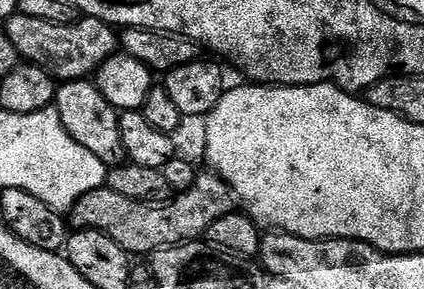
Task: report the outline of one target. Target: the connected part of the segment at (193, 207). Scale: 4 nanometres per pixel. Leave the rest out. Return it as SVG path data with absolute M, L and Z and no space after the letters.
M215 172L207 173L197 173L190 189L177 193L167 202L159 204L135 202L126 196L118 196L118 192L107 188L86 192L86 196L82 196L71 210L67 211L66 218L73 231L102 232L110 236L110 240L114 240L114 244L118 244L130 256L151 256L157 250L164 250L168 246L182 246L185 242L195 242L207 235L214 220L222 220L222 216L231 214L234 210L232 189Z

